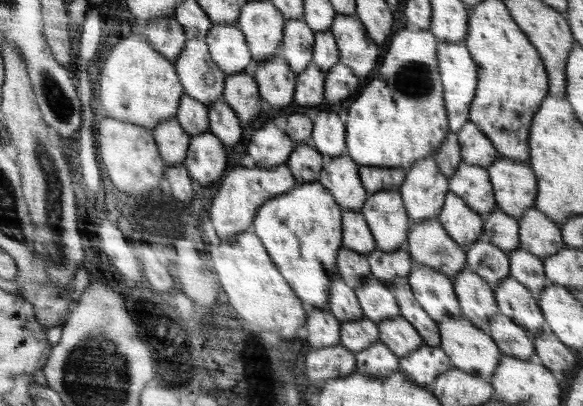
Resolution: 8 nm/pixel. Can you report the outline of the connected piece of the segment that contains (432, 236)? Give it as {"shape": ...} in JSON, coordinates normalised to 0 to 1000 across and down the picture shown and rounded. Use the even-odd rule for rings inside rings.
{"shape":[[[750,537],[729,539],[705,552],[696,591],[695,611],[708,645],[736,653],[743,665],[762,672],[777,687],[791,665],[799,660],[799,623],[789,603],[780,601],[777,589],[763,569]]]}

